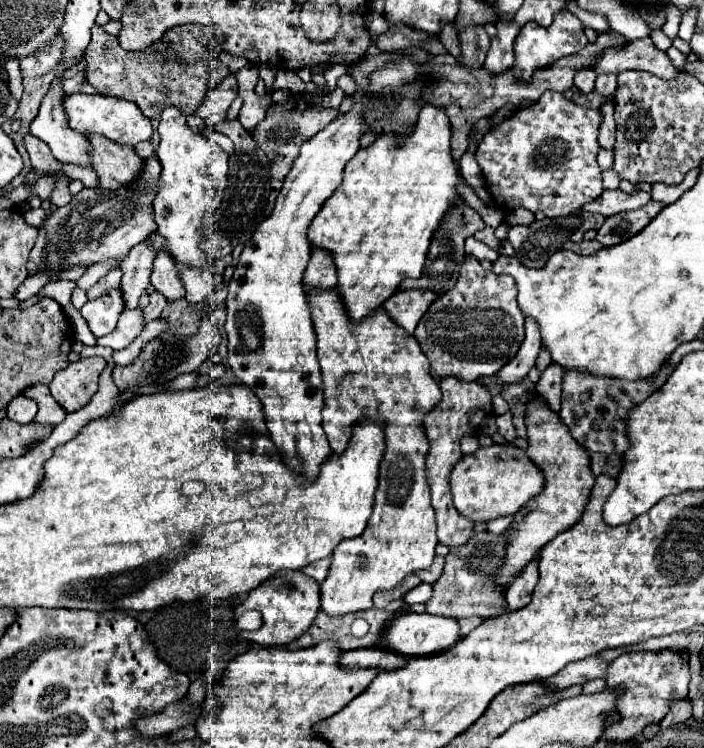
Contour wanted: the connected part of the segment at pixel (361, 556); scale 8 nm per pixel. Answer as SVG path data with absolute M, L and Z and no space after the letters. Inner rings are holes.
M334 289L326 291L308 291L306 295L308 307L312 313L312 323L316 331L316 349L318 361L324 381L324 409L322 409L322 427L328 435L330 447L334 455L342 455L346 451L352 427L364 419L372 419L384 425L386 451L380 463L378 489L374 499L374 515L368 521L368 527L362 535L344 539L340 547L336 547L332 555L332 565L326 581L320 585L320 603L324 613L328 615L346 615L372 607L372 595L378 589L394 589L404 577L418 569L426 569L432 565L436 539L436 521L430 505L430 487L424 475L424 459L428 455L428 437L424 435L424 415L434 409L442 391L438 381L430 375L430 363L422 353L420 345L412 335L406 335L384 311L382 307L374 311L372 317L362 323L350 323L340 295Z

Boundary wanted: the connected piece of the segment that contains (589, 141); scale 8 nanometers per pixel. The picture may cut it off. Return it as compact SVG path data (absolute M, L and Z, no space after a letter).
M546 91L540 101L532 107L522 107L504 119L500 125L494 125L490 133L482 139L476 152L476 160L484 179L488 181L488 191L494 197L494 203L500 209L524 207L532 213L542 211L546 217L566 217L578 213L580 207L602 189L602 171L596 163L598 155L598 127L600 127L600 109L588 109L572 103L562 93Z

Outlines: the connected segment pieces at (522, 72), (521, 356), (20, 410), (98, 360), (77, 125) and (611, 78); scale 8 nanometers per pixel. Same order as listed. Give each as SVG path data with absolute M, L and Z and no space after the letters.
M562 11L560 15L554 17L554 23L550 27L540 27L538 23L530 21L528 25L524 25L524 29L520 29L516 41L514 41L514 65L512 65L512 75L516 77L516 81L522 83L530 83L534 73L538 69L550 67L552 63L556 63L558 59L566 57L566 55L574 55L578 51L582 51L586 47L588 39L584 35L584 27L580 23L578 17L574 17L568 11Z
M526 319L526 339L524 339L518 355L508 365L504 365L502 371L496 373L498 381L504 385L520 383L528 375L528 371L534 367L538 351L540 351L540 331L536 327L536 321Z
M18 395L16 399L12 399L8 403L8 419L16 421L16 423L32 423L36 411L38 411L36 401L32 401L24 395Z
M102 357L78 359L70 363L68 367L64 367L64 371L56 373L56 379L52 379L52 385L50 385L52 397L66 413L78 411L96 393L98 377L104 367L106 367L106 361Z
M74 93L64 97L64 109L68 117L68 125L82 133L82 135L92 135L100 133L116 143L122 145L136 145L140 141L148 141L152 137L152 123L142 111L132 103L124 101L120 97L106 97L106 95L84 95L84 93Z
M600 75L596 79L596 91L602 95L614 95L618 87L618 75Z

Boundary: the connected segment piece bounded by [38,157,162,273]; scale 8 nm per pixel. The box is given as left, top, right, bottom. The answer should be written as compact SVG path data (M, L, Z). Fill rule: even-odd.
M156 157L146 159L144 171L138 179L138 183L134 187L120 187L116 191L108 191L108 189L82 189L78 195L74 195L70 199L68 205L64 207L56 207L48 213L48 217L42 221L40 229L46 231L46 251L44 251L44 261L38 265L38 273L60 273L60 271L68 271L72 267L92 267L96 263L102 261L124 261L124 257L128 255L128 251L138 245L142 239L146 239L152 231L156 231L156 223L154 223L154 211L152 211L152 199L158 191L158 179L160 179L160 163Z

